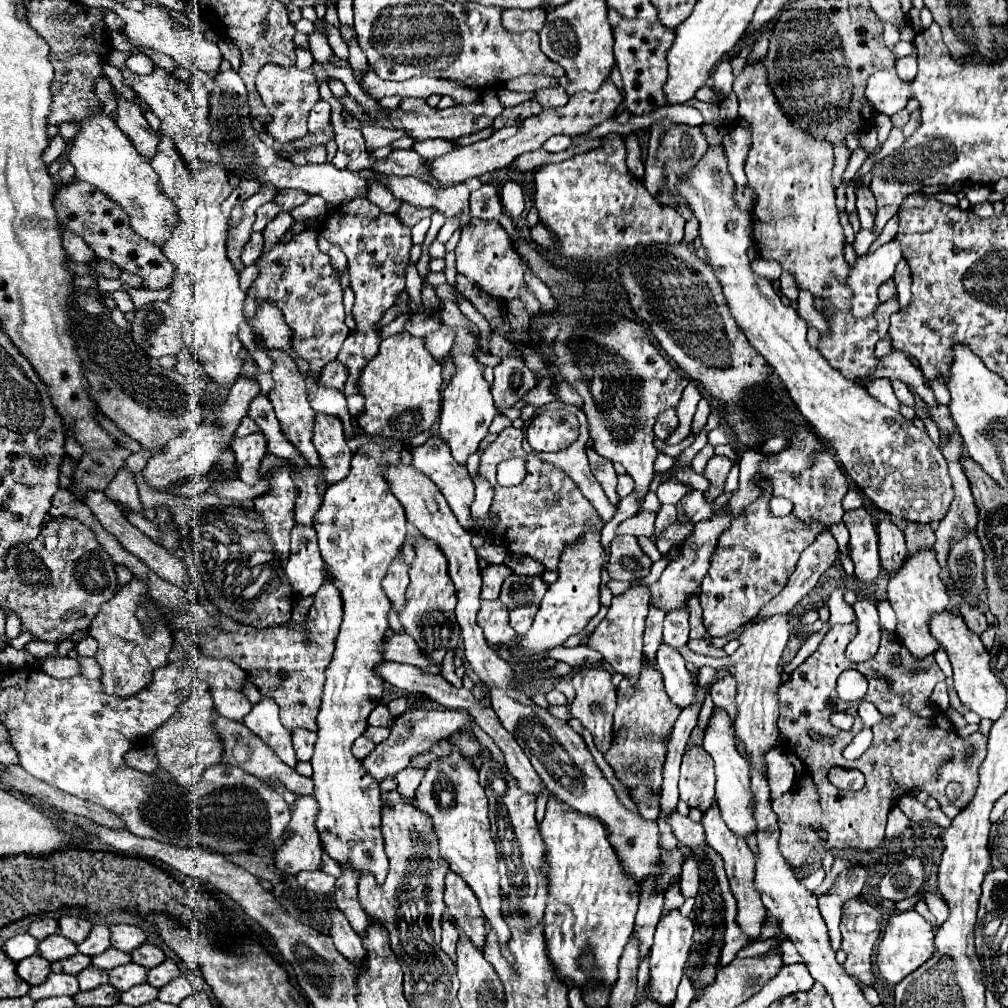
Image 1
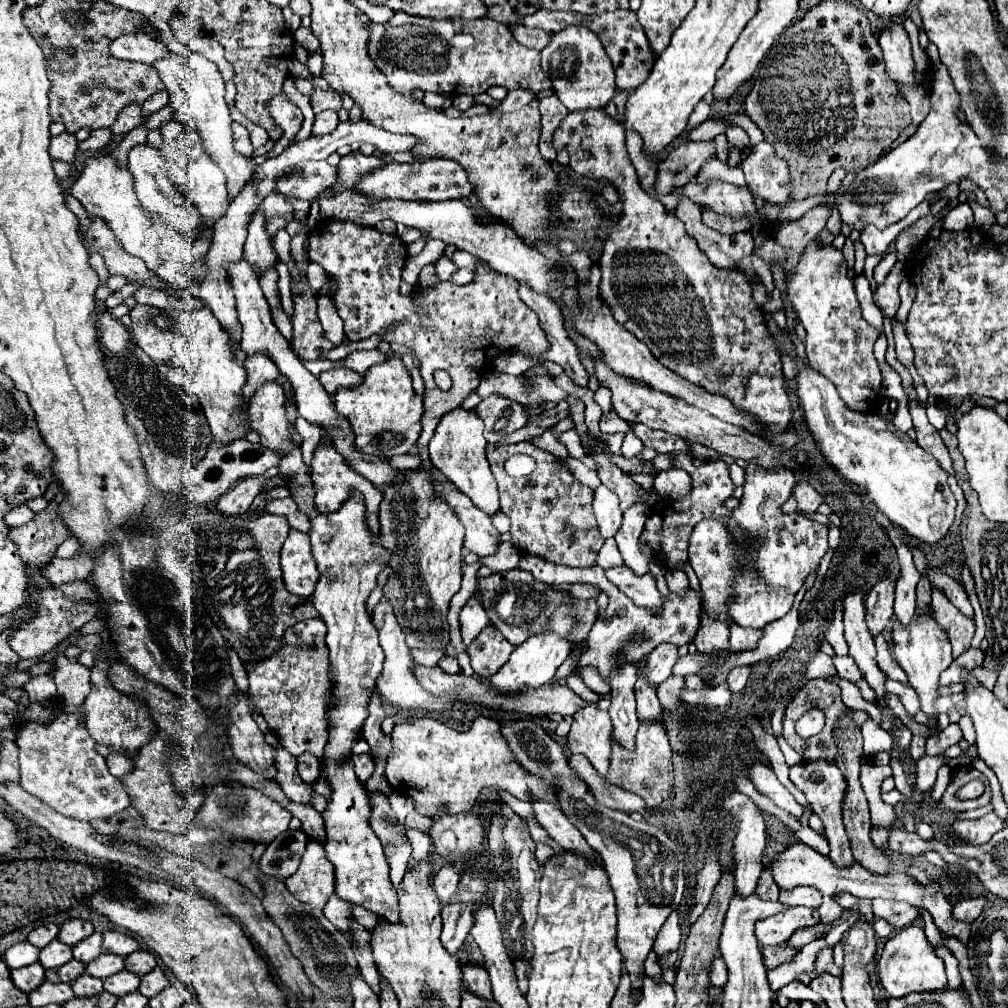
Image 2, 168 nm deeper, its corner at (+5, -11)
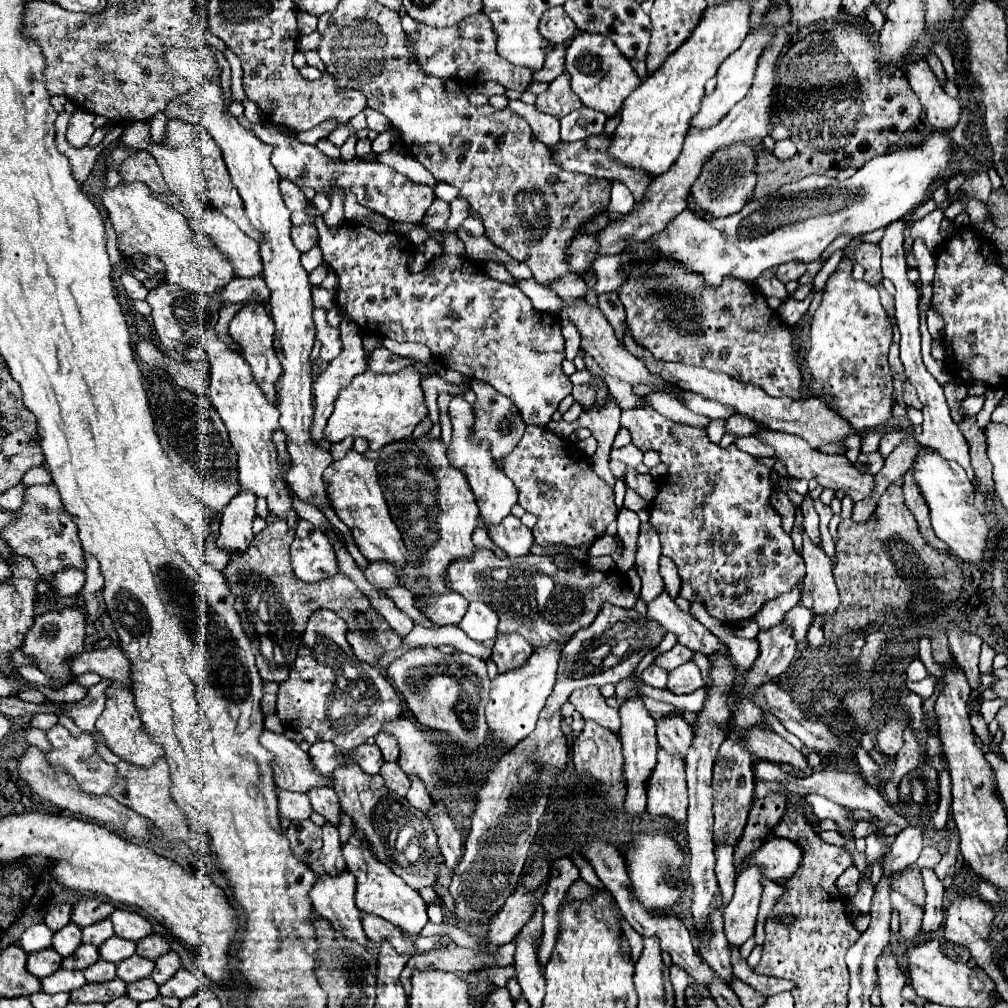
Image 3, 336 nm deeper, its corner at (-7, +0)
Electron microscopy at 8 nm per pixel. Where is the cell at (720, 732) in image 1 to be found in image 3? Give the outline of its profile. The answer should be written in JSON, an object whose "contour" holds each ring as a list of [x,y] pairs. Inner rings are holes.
{"contour":[[[745,868],[737,874],[735,894],[723,910],[723,930],[729,948],[741,948],[753,936],[761,892],[761,868]]]}

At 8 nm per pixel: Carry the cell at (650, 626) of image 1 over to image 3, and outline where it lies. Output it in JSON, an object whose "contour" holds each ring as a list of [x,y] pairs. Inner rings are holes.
{"contour":[[[673,716],[657,722],[657,738],[663,750],[667,750],[671,756],[685,760],[693,744],[693,730],[679,716]]]}

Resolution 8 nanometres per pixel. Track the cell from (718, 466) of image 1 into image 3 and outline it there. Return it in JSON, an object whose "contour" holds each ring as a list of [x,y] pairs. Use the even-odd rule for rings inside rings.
{"contour":[[[653,408],[625,410],[621,414],[621,426],[631,432],[631,440],[641,452],[659,452],[661,464],[667,466],[659,494],[651,504],[649,524],[661,538],[663,556],[669,556],[679,568],[679,594],[685,600],[701,602],[707,612],[723,624],[737,624],[739,620],[751,620],[763,604],[789,592],[805,576],[805,562],[801,554],[795,552],[791,536],[781,528],[781,516],[771,506],[773,486],[769,482],[769,466],[741,452],[735,444],[727,448],[713,444],[707,436],[707,428],[673,422]]]}

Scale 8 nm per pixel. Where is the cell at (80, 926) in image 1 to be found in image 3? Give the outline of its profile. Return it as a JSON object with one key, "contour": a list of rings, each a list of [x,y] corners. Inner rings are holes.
{"contour":[[[97,898],[79,900],[75,904],[75,908],[73,908],[71,922],[75,922],[79,928],[85,928],[85,926],[91,926],[93,922],[99,922],[99,920],[109,918],[113,910],[115,910],[113,904],[103,902],[103,900],[97,900]]]}

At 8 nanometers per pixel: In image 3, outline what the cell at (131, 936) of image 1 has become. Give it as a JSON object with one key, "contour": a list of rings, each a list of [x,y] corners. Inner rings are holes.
{"contour":[[[115,910],[111,914],[111,922],[115,926],[115,934],[121,938],[129,938],[133,942],[145,938],[147,934],[151,934],[151,924],[137,912],[133,910]]]}

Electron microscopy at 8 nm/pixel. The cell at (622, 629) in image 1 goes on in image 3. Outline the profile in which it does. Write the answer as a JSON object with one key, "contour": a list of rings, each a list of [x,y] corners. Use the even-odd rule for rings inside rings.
{"contour":[[[625,700],[619,708],[621,716],[621,744],[623,744],[623,782],[627,788],[625,810],[629,814],[641,816],[647,808],[647,782],[657,764],[657,736],[655,736],[655,720],[649,716],[645,704],[641,700]]]}

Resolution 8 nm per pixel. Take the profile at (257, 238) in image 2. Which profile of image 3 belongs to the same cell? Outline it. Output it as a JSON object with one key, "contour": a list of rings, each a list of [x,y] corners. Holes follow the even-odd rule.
{"contour":[[[207,82],[207,86],[199,86],[177,100],[169,104],[165,110],[167,118],[179,118],[191,124],[201,124],[209,130],[215,144],[221,148],[227,170],[231,174],[231,180],[235,188],[239,190],[239,196],[243,198],[247,218],[251,226],[255,226],[265,242],[261,244],[261,260],[263,260],[263,276],[265,282],[271,288],[271,318],[277,328],[275,336],[275,352],[281,362],[282,376],[277,381],[277,404],[280,412],[279,423],[281,430],[287,437],[287,452],[293,460],[293,468],[287,472],[287,484],[291,492],[315,506],[321,508],[323,504],[331,506],[327,498],[327,486],[323,480],[325,468],[333,462],[329,450],[321,448],[311,438],[311,426],[313,426],[313,372],[309,354],[315,342],[315,322],[313,322],[313,300],[311,300],[311,284],[307,280],[307,272],[301,266],[301,252],[293,246],[291,240],[291,220],[289,210],[281,198],[279,192],[279,174],[275,166],[271,164],[271,152],[273,148],[257,140],[245,126],[241,126],[235,116],[227,112],[227,104],[221,98],[221,86],[219,82]]]}

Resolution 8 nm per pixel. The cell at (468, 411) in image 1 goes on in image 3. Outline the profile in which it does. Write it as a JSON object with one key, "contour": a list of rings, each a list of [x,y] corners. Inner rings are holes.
{"contour":[[[453,396],[453,398],[451,398],[451,404],[449,404],[449,418],[451,418],[451,424],[453,424],[453,438],[451,438],[447,456],[449,456],[449,460],[455,464],[455,468],[459,468],[459,470],[467,476],[467,480],[469,480],[469,484],[471,484],[475,496],[477,496],[477,504],[479,504],[483,522],[485,522],[485,524],[499,524],[499,522],[503,522],[505,516],[509,516],[511,508],[517,504],[517,490],[513,488],[513,482],[503,474],[503,470],[497,468],[497,464],[493,464],[493,458],[489,456],[489,446],[487,446],[487,444],[479,444],[479,446],[477,446],[477,444],[473,444],[473,440],[469,440],[469,424],[473,422],[471,404],[465,402],[461,396]]]}

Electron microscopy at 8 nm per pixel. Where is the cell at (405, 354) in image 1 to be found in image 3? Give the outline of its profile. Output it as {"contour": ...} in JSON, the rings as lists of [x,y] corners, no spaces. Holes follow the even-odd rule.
{"contour":[[[403,368],[397,374],[377,374],[369,370],[361,376],[355,376],[349,388],[345,388],[337,398],[335,410],[323,430],[323,440],[337,444],[347,436],[361,436],[369,442],[369,450],[381,450],[389,442],[411,436],[415,426],[425,416],[427,408],[421,390],[421,376],[417,376],[415,368]]]}

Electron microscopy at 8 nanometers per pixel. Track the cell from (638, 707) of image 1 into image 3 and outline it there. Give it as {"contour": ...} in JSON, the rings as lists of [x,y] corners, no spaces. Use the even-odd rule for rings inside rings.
{"contour":[[[659,748],[657,768],[647,786],[647,812],[651,816],[671,818],[675,824],[685,826],[687,812],[687,784],[685,762],[669,756]]]}

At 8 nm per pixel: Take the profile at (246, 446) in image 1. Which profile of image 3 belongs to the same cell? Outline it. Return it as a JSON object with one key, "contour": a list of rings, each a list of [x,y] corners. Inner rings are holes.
{"contour":[[[241,490],[239,496],[229,502],[221,516],[217,548],[225,550],[227,554],[241,554],[249,548],[253,540],[251,524],[255,518],[255,500],[255,496],[249,496],[249,492]]]}

